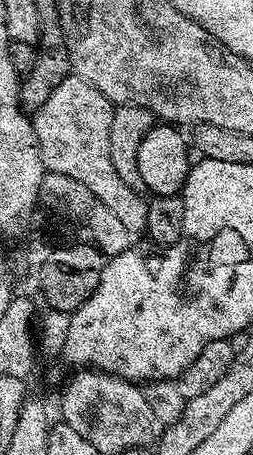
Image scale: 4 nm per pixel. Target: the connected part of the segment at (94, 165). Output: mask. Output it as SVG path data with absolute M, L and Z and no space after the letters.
M70 74L63 78L35 112L32 117L33 132L37 136L39 154L46 173L54 172L77 179L96 203L107 206L107 210L111 210L111 214L115 214L115 218L127 226L130 237L137 238L148 226L149 205L138 189L127 186L127 182L115 174L109 149L113 110L114 105L103 94L99 94L91 82Z

